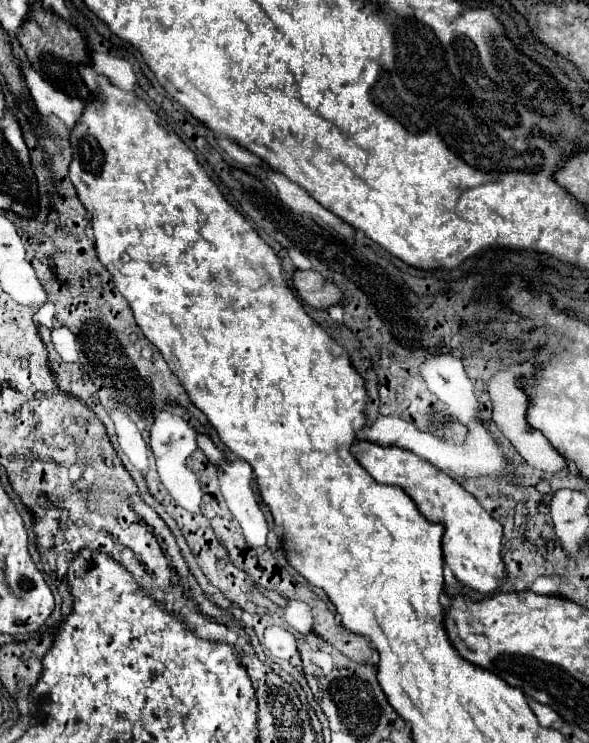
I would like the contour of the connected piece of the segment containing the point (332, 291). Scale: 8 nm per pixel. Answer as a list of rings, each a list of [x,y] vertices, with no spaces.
[[[294,270],[292,282],[298,296],[314,308],[328,308],[330,304],[342,302],[340,290],[332,282],[326,282],[314,270]]]

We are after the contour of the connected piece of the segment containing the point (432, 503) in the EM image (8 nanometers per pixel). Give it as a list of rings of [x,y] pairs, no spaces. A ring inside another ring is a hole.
[[[356,440],[350,452],[376,482],[400,486],[416,502],[426,520],[440,522],[444,526],[444,562],[460,582],[480,594],[490,594],[504,582],[504,562],[500,556],[502,526],[454,478],[438,470],[434,464],[422,460],[414,452],[396,446],[378,446],[368,440]]]

